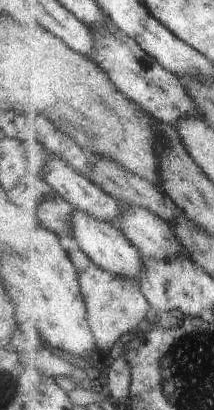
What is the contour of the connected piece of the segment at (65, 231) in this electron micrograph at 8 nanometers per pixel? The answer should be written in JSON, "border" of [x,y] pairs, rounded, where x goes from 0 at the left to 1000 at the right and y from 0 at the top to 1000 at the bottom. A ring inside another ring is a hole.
{"border":[[[271,471],[229,476],[229,485],[164,517],[168,539],[252,563],[285,583],[350,580],[346,529],[360,512]]]}

